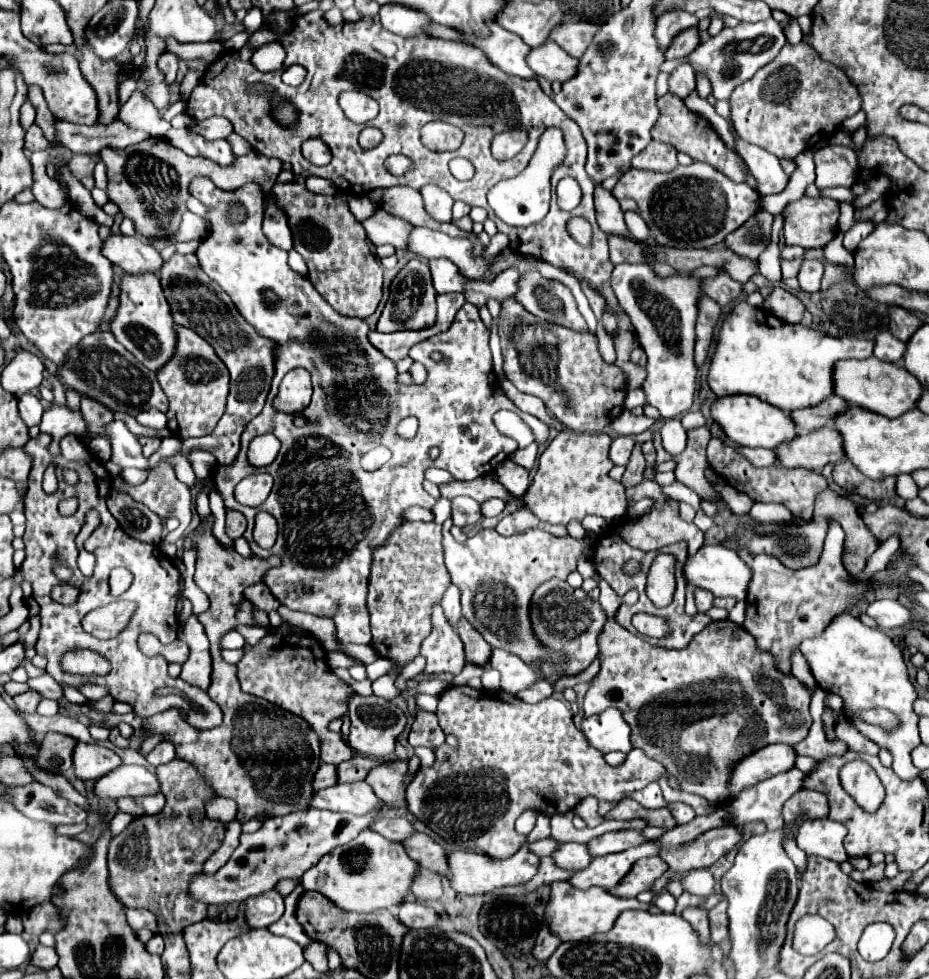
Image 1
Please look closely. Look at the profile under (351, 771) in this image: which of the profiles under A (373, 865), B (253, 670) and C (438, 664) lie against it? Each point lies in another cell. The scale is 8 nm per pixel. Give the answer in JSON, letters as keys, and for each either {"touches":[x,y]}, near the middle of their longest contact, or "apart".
{"A":"apart","B":{"touches":[346,760]},"C":"apart"}

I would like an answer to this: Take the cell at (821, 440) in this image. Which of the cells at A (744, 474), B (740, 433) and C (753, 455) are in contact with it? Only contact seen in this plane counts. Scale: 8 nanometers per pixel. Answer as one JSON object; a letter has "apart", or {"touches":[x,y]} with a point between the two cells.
{"A":{"touches":[798,466]},"B":{"touches":[784,443]},"C":{"touches":[776,456]}}

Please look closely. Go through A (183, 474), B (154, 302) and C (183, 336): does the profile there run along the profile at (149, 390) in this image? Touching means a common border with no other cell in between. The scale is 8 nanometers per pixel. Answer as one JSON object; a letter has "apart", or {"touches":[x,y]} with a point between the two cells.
{"A":"apart","B":{"touches":[131,353]},"C":{"touches":[162,391]}}

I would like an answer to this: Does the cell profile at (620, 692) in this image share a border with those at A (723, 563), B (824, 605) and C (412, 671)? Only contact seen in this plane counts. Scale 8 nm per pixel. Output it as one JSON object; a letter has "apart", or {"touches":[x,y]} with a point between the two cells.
{"A":{"touches":[734,622]},"B":{"touches":[770,655]},"C":"apart"}

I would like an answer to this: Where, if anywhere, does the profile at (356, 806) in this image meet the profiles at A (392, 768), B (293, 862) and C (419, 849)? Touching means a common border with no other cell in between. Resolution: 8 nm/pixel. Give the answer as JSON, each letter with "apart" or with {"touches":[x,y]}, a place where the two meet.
{"A":{"touches":[373,791]},"B":{"touches":[344,811]},"C":"apart"}

